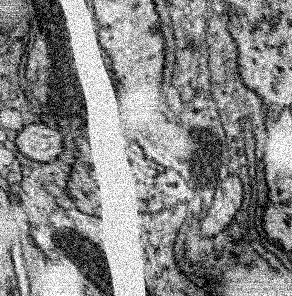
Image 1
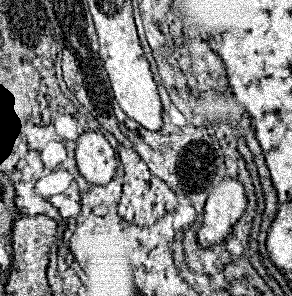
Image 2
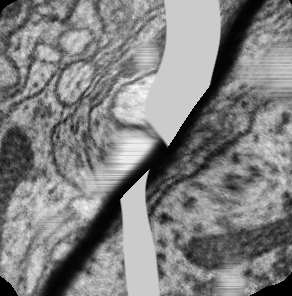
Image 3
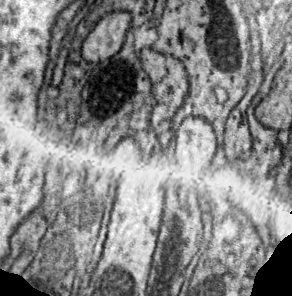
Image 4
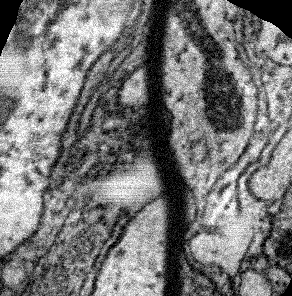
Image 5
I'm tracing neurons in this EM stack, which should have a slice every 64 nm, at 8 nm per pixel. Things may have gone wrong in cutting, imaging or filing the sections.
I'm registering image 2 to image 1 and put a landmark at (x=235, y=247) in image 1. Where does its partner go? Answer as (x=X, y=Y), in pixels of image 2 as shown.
(x=231, y=265)

